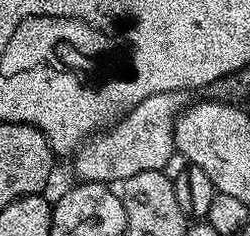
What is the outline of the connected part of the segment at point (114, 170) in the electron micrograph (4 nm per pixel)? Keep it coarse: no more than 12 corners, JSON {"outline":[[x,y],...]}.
{"outline":[[184,92],[151,95],[85,138],[82,182],[164,170]]}

